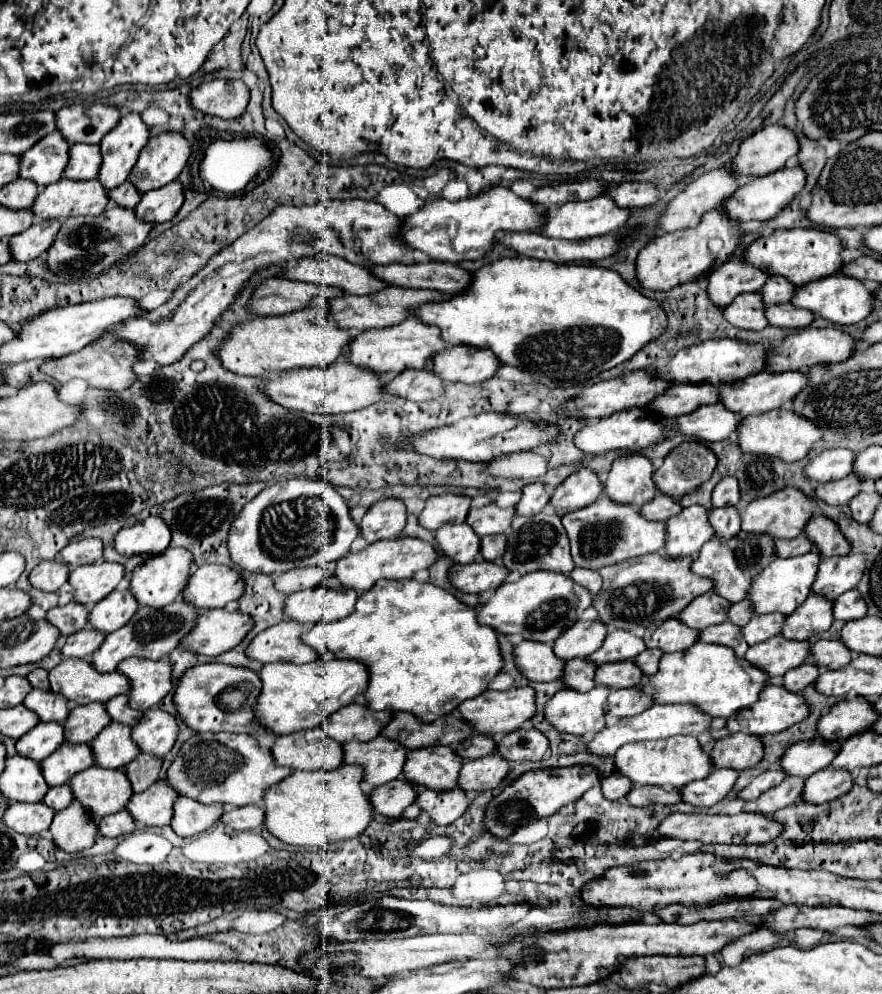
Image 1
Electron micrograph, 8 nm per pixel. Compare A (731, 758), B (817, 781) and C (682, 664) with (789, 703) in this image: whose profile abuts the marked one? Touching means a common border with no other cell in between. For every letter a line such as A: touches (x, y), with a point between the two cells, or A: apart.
A: touches (746, 734)
B: apart
C: touches (752, 705)

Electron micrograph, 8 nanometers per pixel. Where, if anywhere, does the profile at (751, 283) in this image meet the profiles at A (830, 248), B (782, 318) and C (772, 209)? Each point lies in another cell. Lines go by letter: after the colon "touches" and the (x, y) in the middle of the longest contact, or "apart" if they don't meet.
A: touches (756, 266)
B: apart
C: apart

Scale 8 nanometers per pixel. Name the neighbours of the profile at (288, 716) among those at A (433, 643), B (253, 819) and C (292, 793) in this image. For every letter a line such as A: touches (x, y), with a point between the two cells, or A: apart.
A: touches (352, 659)
B: apart
C: apart

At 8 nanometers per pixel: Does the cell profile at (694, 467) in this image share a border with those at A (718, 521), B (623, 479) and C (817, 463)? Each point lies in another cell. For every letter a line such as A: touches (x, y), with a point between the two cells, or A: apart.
A: apart
B: touches (654, 481)
C: apart

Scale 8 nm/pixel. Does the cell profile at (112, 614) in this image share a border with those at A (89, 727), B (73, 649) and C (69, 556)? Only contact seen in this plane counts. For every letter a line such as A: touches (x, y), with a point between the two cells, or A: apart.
A: apart
B: touches (96, 630)
C: apart

